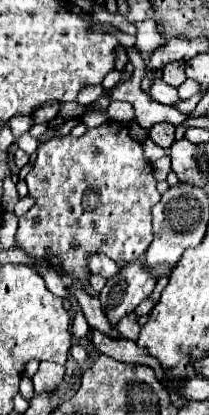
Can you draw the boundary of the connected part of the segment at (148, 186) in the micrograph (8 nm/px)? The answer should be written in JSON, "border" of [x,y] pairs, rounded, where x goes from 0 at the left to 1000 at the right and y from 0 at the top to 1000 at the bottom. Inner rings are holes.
{"border":[[[507,292],[478,306],[421,311],[392,330],[287,330],[201,345],[172,364],[172,388],[124,422],[134,470],[163,480],[153,504],[86,528],[77,586],[86,595],[144,614],[163,629],[134,639],[153,653],[191,658],[201,634],[230,634],[249,648],[297,648],[306,663],[344,672],[344,687],[316,692],[325,706],[373,725],[421,783],[469,793],[526,812],[574,812],[555,793],[517,788],[488,735],[459,716],[421,711],[392,692],[392,672],[431,672],[421,624],[459,610],[507,610],[574,639],[670,629],[727,581],[727,513],[737,489],[766,484],[766,465],[746,460],[746,431],[727,422],[727,398],[679,373],[679,349],[612,325],[612,306],[593,296]],[[239,619],[278,624],[278,643],[249,639]]]}

